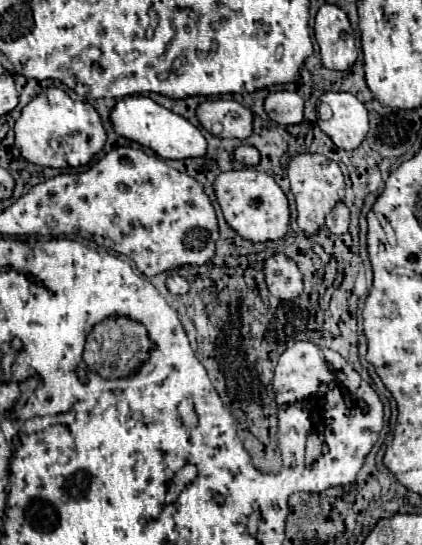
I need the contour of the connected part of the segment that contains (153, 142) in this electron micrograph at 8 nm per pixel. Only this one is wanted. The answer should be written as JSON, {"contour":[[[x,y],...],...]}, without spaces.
{"contour":[[[128,96],[122,98],[112,114],[110,120],[114,124],[114,130],[128,138],[134,140],[146,148],[152,148],[158,156],[166,158],[166,160],[184,160],[184,158],[200,158],[206,154],[208,150],[208,142],[202,136],[202,132],[190,124],[186,118],[182,118],[180,114],[174,114],[172,110],[156,104],[152,98],[148,96]]]}

